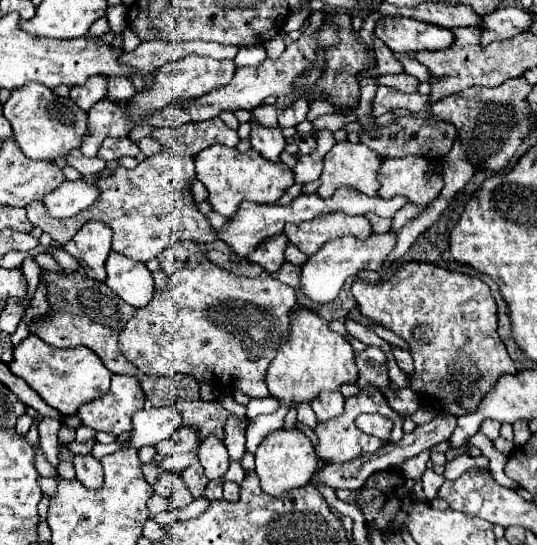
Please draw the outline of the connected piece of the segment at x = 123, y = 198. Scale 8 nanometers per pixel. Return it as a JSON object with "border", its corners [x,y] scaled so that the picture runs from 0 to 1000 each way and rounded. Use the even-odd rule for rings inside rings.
{"border":[[[395,217],[387,224],[350,224],[331,235],[287,235],[279,250],[302,264],[302,279],[272,290],[250,312],[216,308],[209,323],[186,327],[179,334],[186,360],[168,382],[153,385],[138,400],[112,404],[112,400],[93,400],[78,371],[52,374],[48,389],[60,415],[78,418],[82,426],[93,429],[101,444],[123,451],[160,407],[168,404],[194,407],[212,426],[209,455],[220,466],[231,466],[257,481],[276,481],[291,473],[324,440],[358,440],[369,448],[399,444],[402,440],[402,433],[395,433],[399,422],[387,400],[376,389],[369,389],[369,374],[354,352],[354,341],[365,327],[361,283],[395,264],[421,264],[436,272],[447,257],[443,242],[425,235],[410,217]]]}

